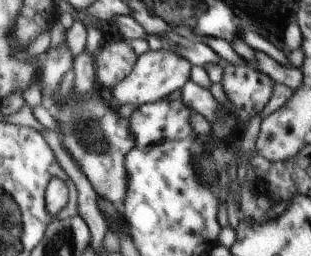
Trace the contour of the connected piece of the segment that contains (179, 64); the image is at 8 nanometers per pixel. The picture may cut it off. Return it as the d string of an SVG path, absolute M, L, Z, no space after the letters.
M170 49L146 51L138 56L136 66L130 74L110 89L111 96L115 104L119 105L136 104L140 106L159 101L189 82L189 67L191 66L185 58L178 56Z

